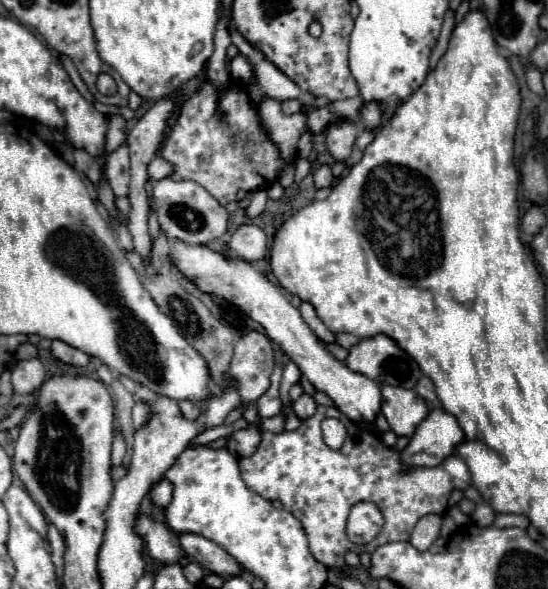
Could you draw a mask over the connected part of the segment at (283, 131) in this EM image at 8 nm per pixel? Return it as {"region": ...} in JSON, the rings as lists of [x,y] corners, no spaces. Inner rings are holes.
{"region":[[[263,100],[257,108],[257,114],[261,118],[261,126],[265,126],[265,134],[277,142],[277,150],[281,150],[281,158],[289,162],[285,170],[277,176],[279,184],[283,188],[289,188],[293,184],[293,172],[295,172],[295,148],[301,138],[301,134],[307,130],[305,126],[305,114],[297,112],[293,116],[285,116],[279,106],[273,100]]]}

